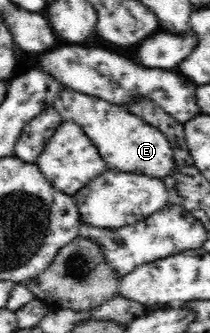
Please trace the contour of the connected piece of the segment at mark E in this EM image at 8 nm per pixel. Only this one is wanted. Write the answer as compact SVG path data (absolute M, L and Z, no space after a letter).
M61 86L54 106L63 119L73 120L83 128L105 160L108 170L142 174L158 179L169 176L175 169L172 144L161 130L145 122L140 116L95 96Z

